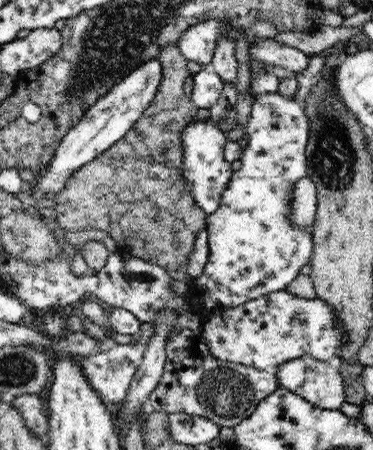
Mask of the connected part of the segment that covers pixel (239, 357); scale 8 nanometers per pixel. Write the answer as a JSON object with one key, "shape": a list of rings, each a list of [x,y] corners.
{"shape":[[[287,290],[259,297],[233,309],[223,309],[221,313],[205,318],[201,329],[203,341],[215,359],[266,371],[303,355],[331,361],[339,357],[344,338],[344,329],[333,321],[329,304],[317,298],[295,297]]]}

